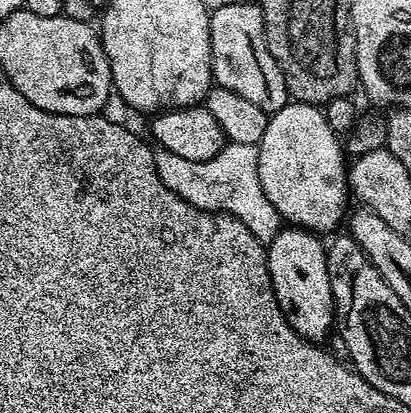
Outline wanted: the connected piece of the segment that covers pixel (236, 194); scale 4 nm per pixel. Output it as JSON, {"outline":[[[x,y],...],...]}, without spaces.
{"outline":[[[250,143],[225,144],[214,159],[191,161],[174,155],[174,151],[157,148],[156,170],[158,179],[166,183],[170,191],[181,201],[190,203],[194,209],[203,209],[209,215],[227,215],[236,217],[240,224],[260,241],[269,242],[282,228],[280,212],[266,199],[262,183],[258,179],[258,148]]]}

